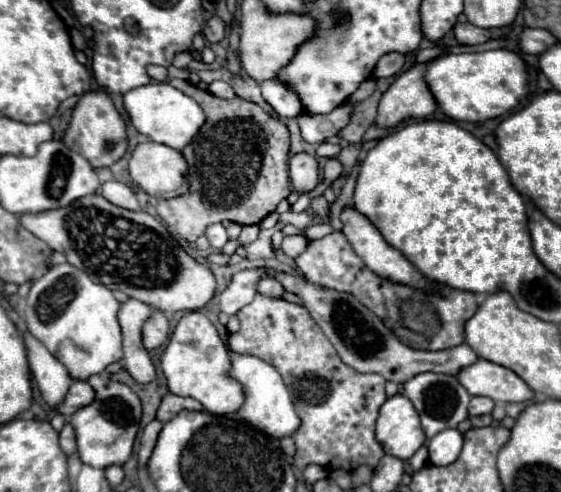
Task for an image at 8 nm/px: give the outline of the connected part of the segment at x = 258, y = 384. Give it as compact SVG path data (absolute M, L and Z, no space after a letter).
M230 352L232 358L232 378L236 378L246 392L246 400L242 404L242 408L238 410L238 414L250 422L254 428L266 432L268 436L280 440L286 436L292 436L298 428L300 428L300 418L294 410L294 402L292 396L288 392L288 388L282 382L282 376L276 372L274 366L266 364L264 360L258 360L256 356L246 356L246 354L234 354Z

